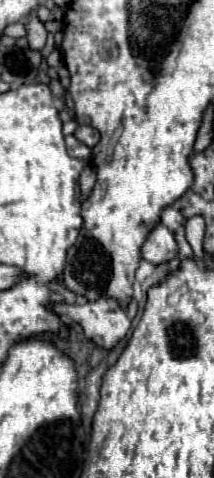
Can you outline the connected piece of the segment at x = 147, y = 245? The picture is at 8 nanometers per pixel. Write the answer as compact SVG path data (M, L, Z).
M157 223L147 235L147 239L141 247L141 255L145 261L149 261L153 265L173 259L177 255L177 243L173 239L173 233L163 223Z

